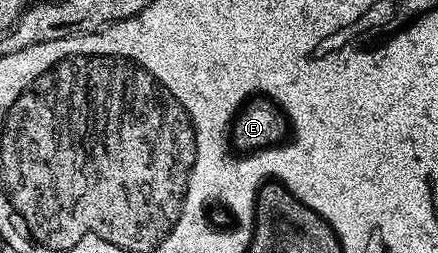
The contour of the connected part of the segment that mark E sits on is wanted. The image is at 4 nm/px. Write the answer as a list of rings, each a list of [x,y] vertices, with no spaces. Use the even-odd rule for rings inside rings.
[[[250,88],[250,92],[234,104],[234,112],[226,116],[226,128],[222,128],[222,145],[226,148],[227,158],[234,160],[234,164],[254,160],[254,156],[266,156],[266,152],[294,148],[294,144],[298,144],[298,124],[294,124],[290,108],[286,108],[274,92],[266,92],[266,88]]]

